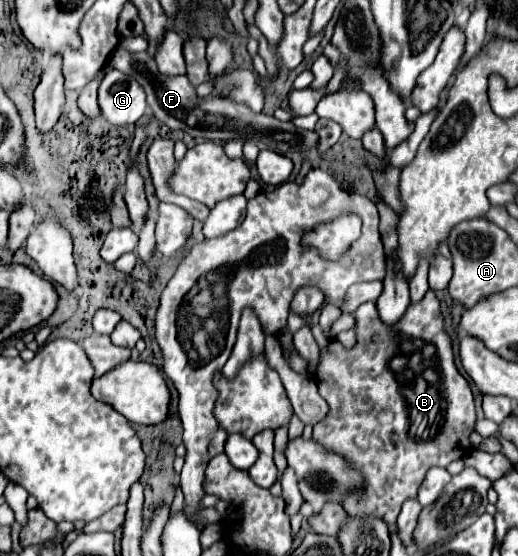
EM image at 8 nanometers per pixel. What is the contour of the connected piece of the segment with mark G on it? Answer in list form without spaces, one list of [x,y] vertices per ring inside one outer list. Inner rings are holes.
[[[110,70],[98,90],[102,118],[114,126],[138,122],[146,112],[146,94],[142,86],[118,70]]]

